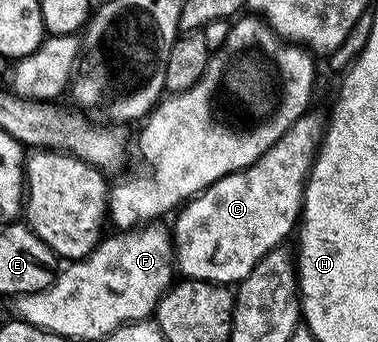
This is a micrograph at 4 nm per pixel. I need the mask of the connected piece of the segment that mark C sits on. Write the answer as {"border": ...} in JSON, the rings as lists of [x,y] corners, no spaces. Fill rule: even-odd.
{"border":[[[309,110],[254,161],[249,168],[240,172],[231,172],[218,182],[204,189],[198,196],[193,196],[175,213],[176,225],[171,225],[172,251],[174,253],[174,268],[187,279],[210,281],[214,284],[234,286],[243,281],[254,266],[270,250],[281,247],[288,235],[293,235],[302,215],[304,202],[304,185],[308,179],[308,172],[312,163],[316,161],[316,152],[320,149],[320,142],[324,139],[326,127],[325,117],[319,116],[315,110]]]}

